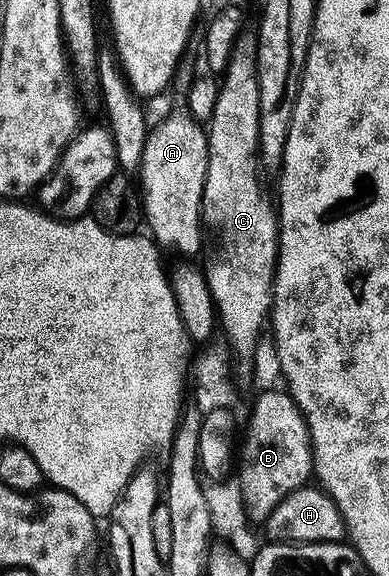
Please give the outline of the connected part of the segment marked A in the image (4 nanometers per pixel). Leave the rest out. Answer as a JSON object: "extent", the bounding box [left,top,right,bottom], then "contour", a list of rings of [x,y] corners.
{"extent":[139,108,208,258],"contour":[[[183,108],[173,111],[158,125],[155,124],[144,144],[139,169],[144,223],[146,227],[149,226],[148,231],[158,247],[175,250],[185,258],[191,258],[195,253],[198,255],[203,246],[201,204],[208,157],[208,133],[204,125]]]}

